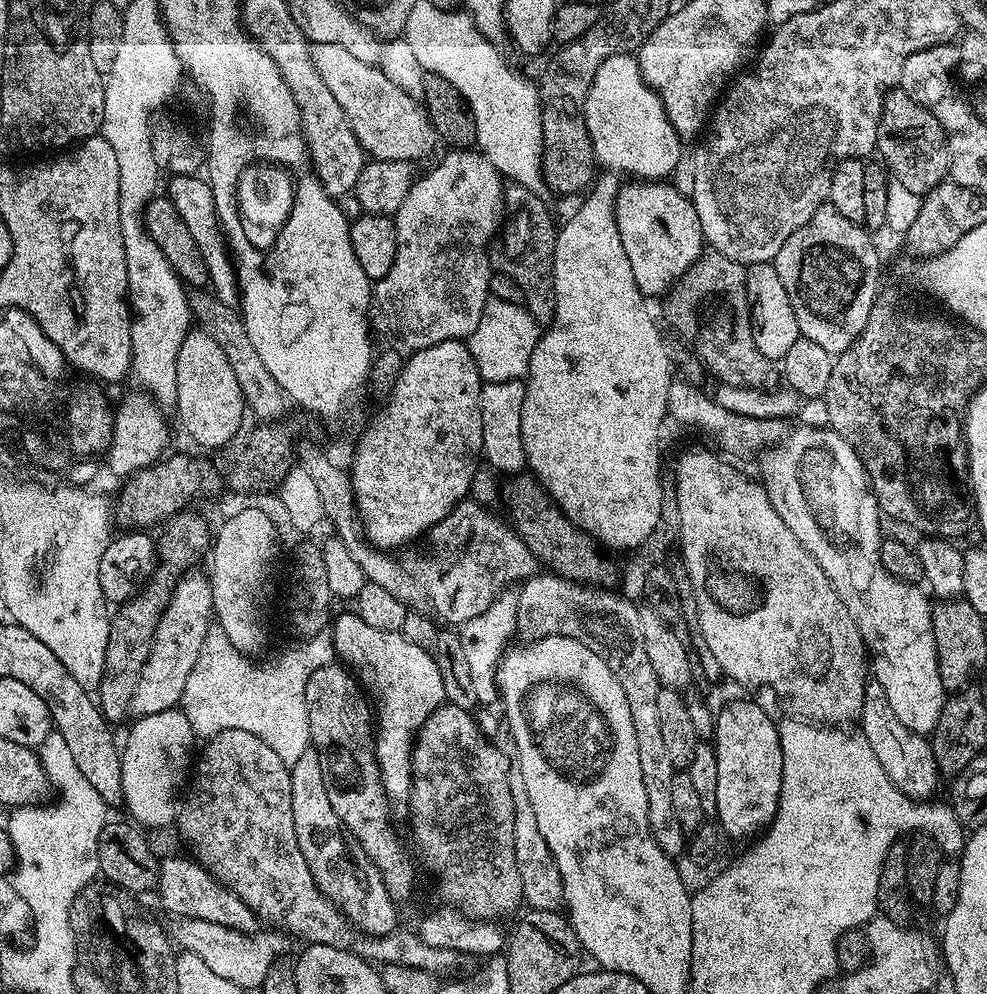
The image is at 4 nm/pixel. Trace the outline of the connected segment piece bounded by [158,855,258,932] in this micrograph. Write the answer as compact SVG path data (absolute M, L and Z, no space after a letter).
M185 856L160 860L160 904L172 918L202 918L202 922L218 922L218 926L226 926L239 932L257 931L258 917L250 910L250 906L246 906L246 902L242 902L238 894L213 878L199 862Z

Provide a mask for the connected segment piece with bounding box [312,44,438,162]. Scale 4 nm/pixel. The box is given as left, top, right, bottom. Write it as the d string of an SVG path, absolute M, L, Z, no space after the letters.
M312 44L312 61L322 74L330 94L342 106L342 114L350 122L358 142L372 160L410 160L420 162L438 144L436 132L428 120L428 113L418 103L417 97L394 86L390 78L376 64L367 64L354 58L342 46Z

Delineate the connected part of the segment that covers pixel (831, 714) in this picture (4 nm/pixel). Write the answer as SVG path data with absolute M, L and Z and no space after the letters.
M685 451L685 456L676 466L676 516L680 519L680 552L684 555L682 563L688 572L692 593L696 599L694 624L695 627L700 627L699 639L710 650L710 654L718 658L718 666L725 677L728 675L734 683L741 684L744 688L769 688L780 699L780 704L788 711L785 713L789 717L815 722L819 725L850 725L848 723L851 720L853 723L859 717L864 705L864 688L870 679L870 656L864 647L864 639L854 618L850 618L850 610L846 610L842 598L838 598L822 566L818 566L818 562L814 562L806 546L802 546L802 542L794 538L790 526L786 526L786 522L778 518L778 510L774 510L763 483L759 479L751 480L746 473L739 472L734 466L736 464L729 462L723 455L715 452L715 456L712 452L698 451Z

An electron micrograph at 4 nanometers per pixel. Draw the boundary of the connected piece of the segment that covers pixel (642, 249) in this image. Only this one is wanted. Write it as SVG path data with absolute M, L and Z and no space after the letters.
M636 178L625 183L616 198L616 225L622 238L622 250L626 250L626 258L630 258L630 270L634 270L634 282L638 282L638 290L646 298L663 297L676 279L694 266L706 248L702 222L698 222L698 210L694 210L691 199L682 195L672 182Z

